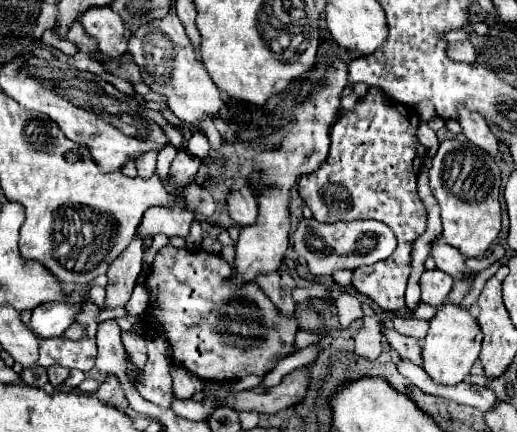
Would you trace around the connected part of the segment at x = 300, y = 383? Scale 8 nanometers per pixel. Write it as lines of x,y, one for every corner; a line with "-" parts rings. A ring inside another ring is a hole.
295,369
283,377
275,387
253,387
249,391
229,393
225,405
235,411
257,411
257,413
277,413
301,401
309,385
309,371

